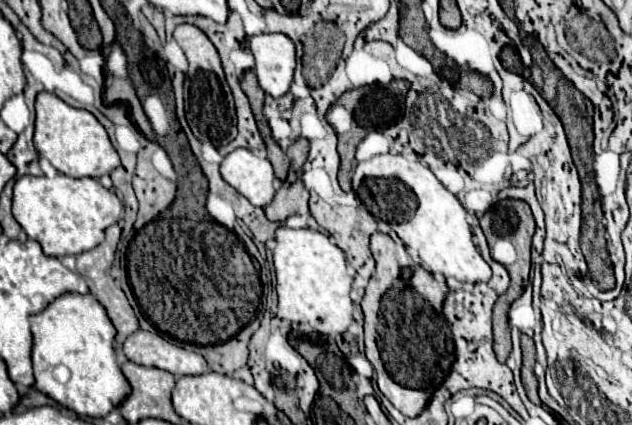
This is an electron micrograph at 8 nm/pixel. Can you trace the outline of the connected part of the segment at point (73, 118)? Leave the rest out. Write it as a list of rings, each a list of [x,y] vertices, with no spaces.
[[[41,92],[37,96],[35,110],[35,150],[39,152],[39,156],[47,158],[61,174],[71,178],[101,178],[103,174],[111,174],[119,166],[119,154],[115,152],[105,128],[91,112],[71,108],[49,92]]]

